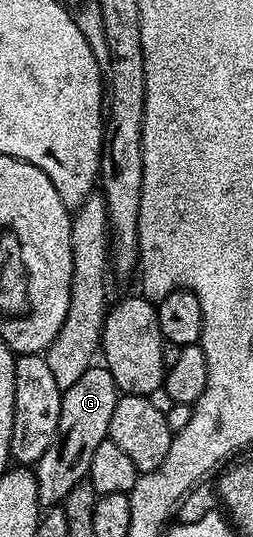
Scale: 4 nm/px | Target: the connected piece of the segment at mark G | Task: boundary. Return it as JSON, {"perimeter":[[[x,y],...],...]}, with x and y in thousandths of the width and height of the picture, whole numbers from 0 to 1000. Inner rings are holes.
{"perimeter":[[[364,678],[360,685],[289,713],[289,721],[249,726],[241,743],[241,788],[225,788],[225,810],[130,870],[146,892],[154,939],[174,950],[245,942],[273,914],[348,894],[344,879],[368,862],[383,832],[427,819],[431,780],[447,780],[447,758],[462,758],[478,734],[447,698],[403,678]]]}

